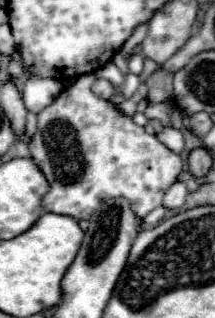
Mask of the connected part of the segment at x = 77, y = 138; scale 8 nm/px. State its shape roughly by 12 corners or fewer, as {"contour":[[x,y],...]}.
{"contour":[[80,75],[38,113],[42,207],[144,219],[184,171]]}

